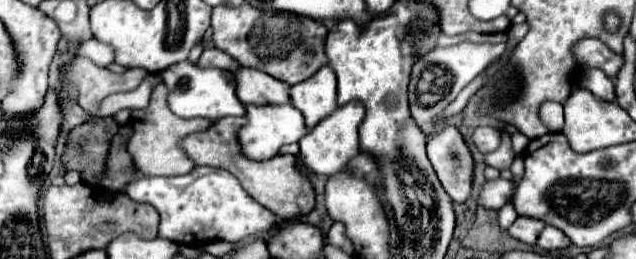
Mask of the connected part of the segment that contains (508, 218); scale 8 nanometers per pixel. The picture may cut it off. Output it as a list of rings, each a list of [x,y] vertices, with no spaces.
[[[508,201],[500,211],[498,211],[498,223],[500,223],[500,227],[502,229],[508,229],[514,221],[516,221],[516,211],[514,211],[514,205],[512,205],[512,201]]]

